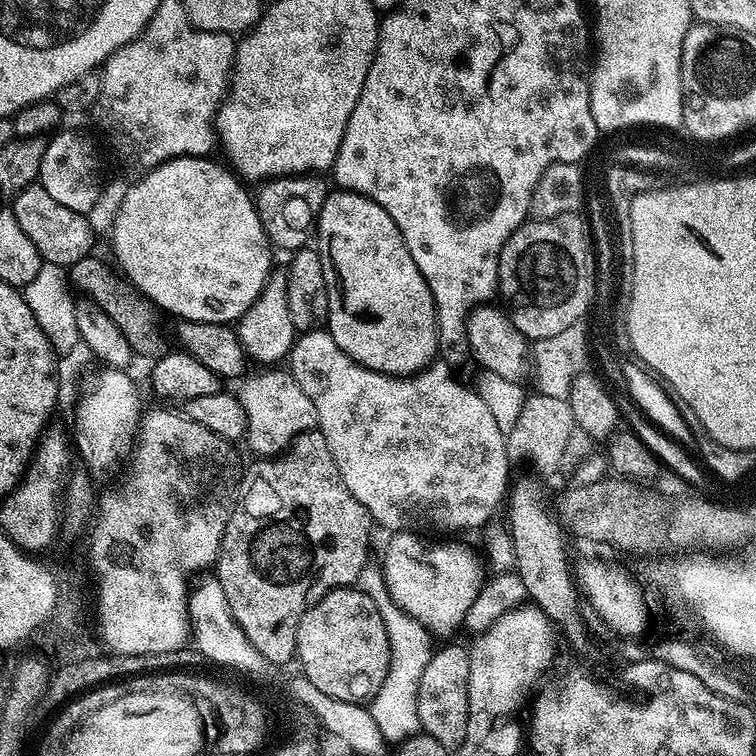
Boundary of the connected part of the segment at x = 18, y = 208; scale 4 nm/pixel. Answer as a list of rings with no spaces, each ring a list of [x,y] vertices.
[[[43,183],[28,184],[27,187],[21,189],[13,197],[12,211],[18,219],[19,226],[30,238],[45,263],[70,268],[74,262],[89,255],[92,232],[85,219],[86,216],[62,206],[55,193]]]

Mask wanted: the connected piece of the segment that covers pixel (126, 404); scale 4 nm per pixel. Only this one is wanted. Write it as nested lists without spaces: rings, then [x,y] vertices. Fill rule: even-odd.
[[[105,366],[97,369],[97,372],[86,373],[80,384],[80,397],[76,400],[76,436],[74,432],[75,451],[93,473],[111,466],[112,440],[128,440],[131,436],[133,439],[142,421],[140,396],[136,393],[135,382],[127,376],[129,373]]]

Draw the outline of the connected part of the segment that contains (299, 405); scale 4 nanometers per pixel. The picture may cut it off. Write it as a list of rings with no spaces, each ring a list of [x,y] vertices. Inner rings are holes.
[[[260,370],[238,389],[242,410],[246,410],[248,431],[246,444],[256,451],[260,458],[278,456],[291,444],[292,439],[303,432],[313,431],[317,427],[314,402],[306,398],[302,386],[292,377],[291,371]]]

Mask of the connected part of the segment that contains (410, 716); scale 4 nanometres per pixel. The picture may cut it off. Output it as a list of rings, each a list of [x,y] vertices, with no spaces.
[[[374,570],[366,576],[368,585],[362,590],[374,598],[374,606],[378,606],[378,614],[382,614],[382,622],[386,622],[386,638],[390,638],[390,670],[382,686],[370,701],[370,711],[382,738],[389,745],[401,744],[407,736],[417,735],[421,731],[418,722],[418,681],[422,678],[422,670],[426,670],[426,662],[430,662],[434,651],[433,633],[422,622],[416,620],[410,613],[404,612],[392,600],[387,592],[386,582],[381,573]]]

